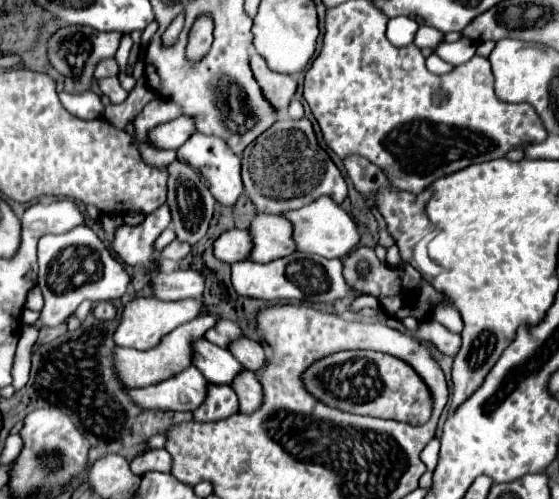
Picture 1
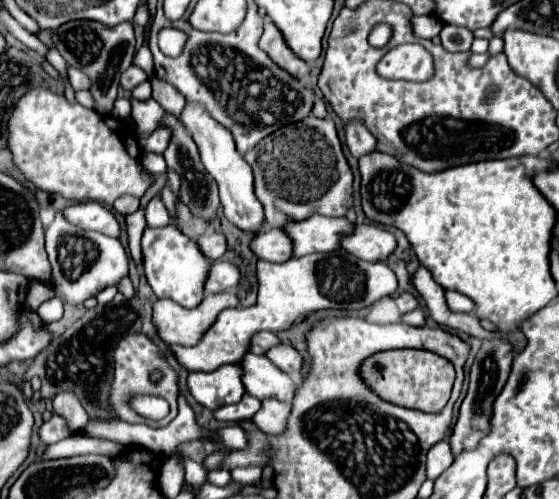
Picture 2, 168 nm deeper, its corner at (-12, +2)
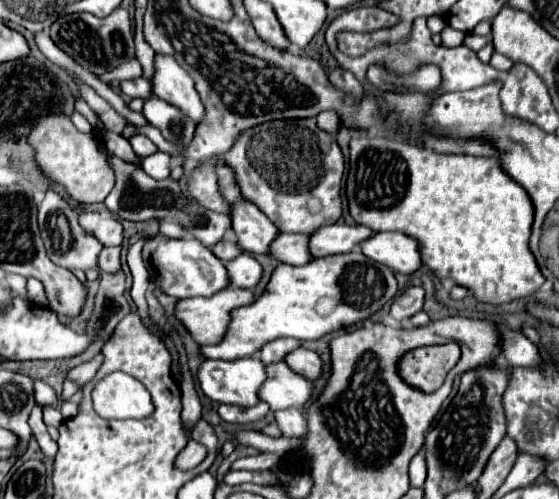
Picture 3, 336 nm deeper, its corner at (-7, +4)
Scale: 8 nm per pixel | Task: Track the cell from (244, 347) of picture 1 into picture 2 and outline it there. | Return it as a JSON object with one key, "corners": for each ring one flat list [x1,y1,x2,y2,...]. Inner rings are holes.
{"corners":[[280,344,280,348,274,348,272,352,268,352,268,358,288,374,300,372,302,364,304,364,302,356,292,346,286,346,286,344]]}

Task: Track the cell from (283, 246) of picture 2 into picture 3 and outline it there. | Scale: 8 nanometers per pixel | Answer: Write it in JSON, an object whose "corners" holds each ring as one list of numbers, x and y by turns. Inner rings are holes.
{"corners":[[279,234,271,242,271,256,283,264,303,266,313,258,307,250,307,238,307,234]]}

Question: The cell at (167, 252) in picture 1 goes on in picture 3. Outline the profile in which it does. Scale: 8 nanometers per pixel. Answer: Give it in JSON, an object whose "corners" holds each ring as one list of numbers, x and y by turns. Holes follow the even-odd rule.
{"corners":[[221,240,221,242,217,242,213,248,213,254,219,258,219,260,233,260,235,256,239,256,241,254,241,248,235,244,235,242,231,242,231,240]]}

